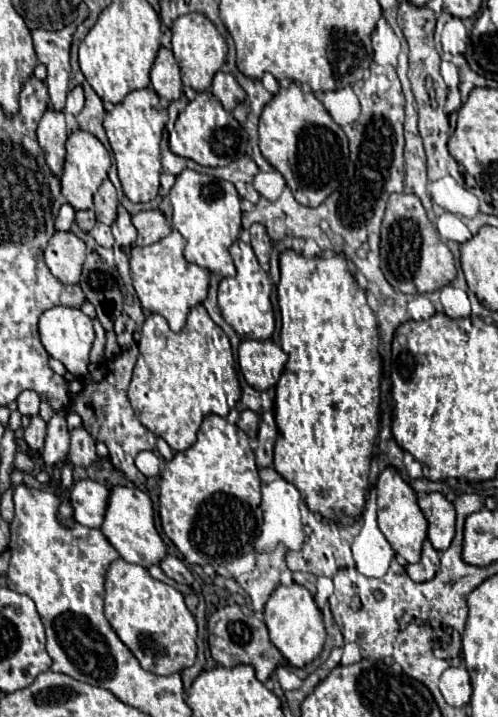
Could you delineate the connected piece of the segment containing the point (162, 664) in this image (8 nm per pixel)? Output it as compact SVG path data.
M122 557L106 571L104 613L120 641L132 651L140 665L156 675L180 673L196 661L196 619L184 603L184 595L150 577L142 565L132 565Z

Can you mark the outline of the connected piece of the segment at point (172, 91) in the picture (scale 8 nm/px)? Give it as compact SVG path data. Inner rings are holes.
M160 49L158 57L154 61L150 81L154 91L164 99L166 103L178 101L182 95L182 81L180 81L180 69L176 65L176 59L172 57L170 49Z

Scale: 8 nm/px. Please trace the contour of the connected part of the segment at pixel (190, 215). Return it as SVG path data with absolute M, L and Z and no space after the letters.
M184 169L178 177L174 187L170 189L170 205L174 209L174 227L186 239L184 257L190 263L210 269L212 273L220 273L222 277L232 277L236 273L230 245L240 235L240 197L236 187L230 181L222 181L212 175L202 175L190 169Z

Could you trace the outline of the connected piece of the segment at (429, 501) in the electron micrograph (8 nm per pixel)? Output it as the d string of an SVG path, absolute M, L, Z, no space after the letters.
M428 493L418 501L428 519L428 539L436 551L448 549L456 533L456 509L442 493Z

